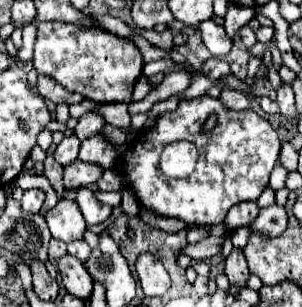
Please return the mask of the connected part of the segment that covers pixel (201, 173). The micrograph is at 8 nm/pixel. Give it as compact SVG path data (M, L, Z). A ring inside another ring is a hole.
M200 96L181 101L176 110L161 114L152 130L134 138L120 158L118 172L126 182L124 188L132 190L140 206L158 216L180 218L188 226L208 228L222 224L234 204L258 200L278 164L278 154L280 140L268 120L258 116L254 110L234 112L224 108L216 98ZM210 114L216 114L218 122L212 132L204 134L202 126ZM174 140L188 140L198 148L200 158L196 170L188 178L172 180L158 168L164 146Z

